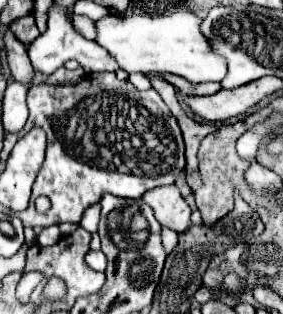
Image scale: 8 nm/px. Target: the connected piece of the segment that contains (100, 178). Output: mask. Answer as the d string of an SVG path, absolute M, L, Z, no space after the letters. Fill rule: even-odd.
M115 72L87 74L79 84L71 86L33 86L27 96L27 106L29 120L25 128L39 126L47 132L47 156L37 172L31 204L17 214L25 226L45 228L61 222L79 222L83 212L99 202L101 194L109 192L121 198L141 198L147 190L173 184L185 168L185 144L179 124L161 96L153 88L137 90L129 80L119 80ZM41 194L51 200L51 208L45 214L35 210L35 198Z

